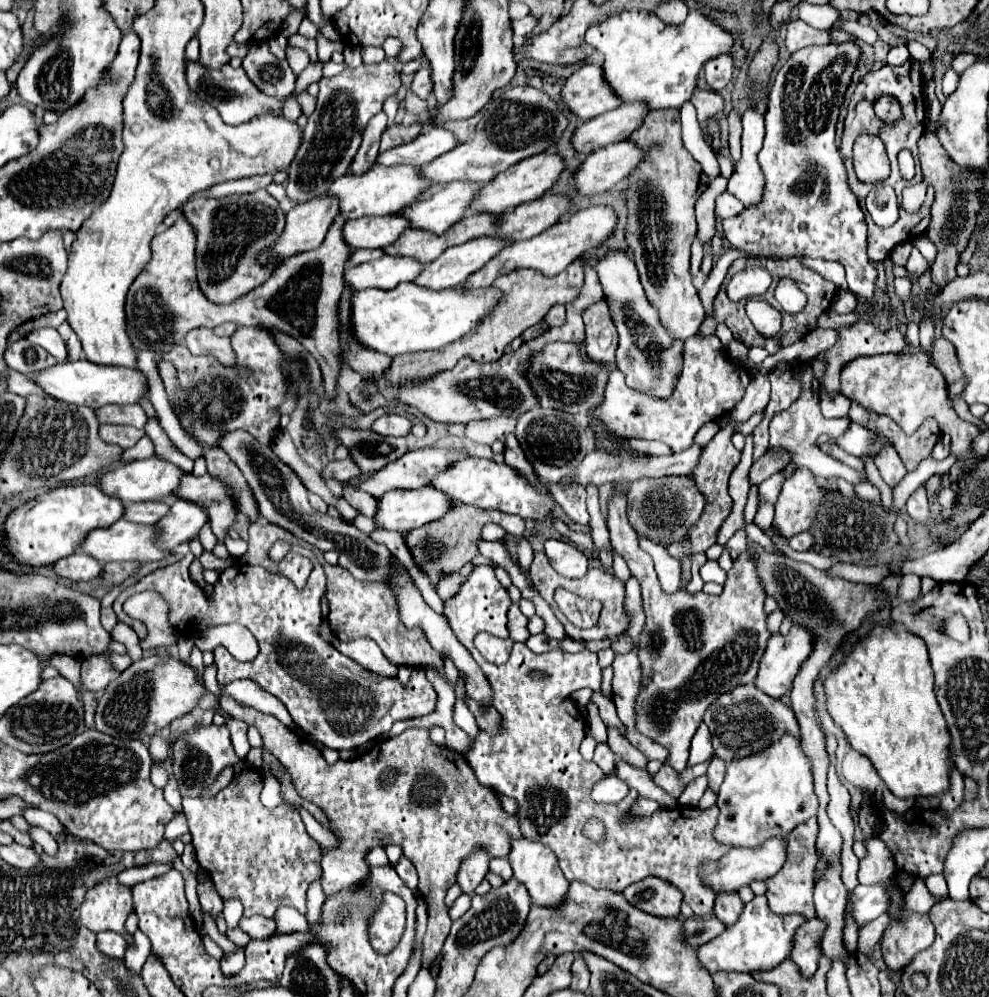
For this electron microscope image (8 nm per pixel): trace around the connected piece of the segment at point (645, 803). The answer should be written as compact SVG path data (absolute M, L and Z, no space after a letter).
M639 798L633 806L633 814L637 816L651 816L655 810L659 808L659 804L655 800L647 800L647 798Z

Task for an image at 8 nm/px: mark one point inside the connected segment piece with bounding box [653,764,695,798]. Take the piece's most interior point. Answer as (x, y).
(672, 782)

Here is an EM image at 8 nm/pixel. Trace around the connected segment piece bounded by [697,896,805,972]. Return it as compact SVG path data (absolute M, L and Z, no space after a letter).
M755 896L749 904L745 904L739 920L725 928L723 934L713 938L711 942L699 946L697 956L699 962L709 970L723 970L723 972L751 972L751 970L769 970L783 962L791 954L793 936L799 924L803 924L805 918L799 918L799 914L771 914L771 908L767 906L765 896Z

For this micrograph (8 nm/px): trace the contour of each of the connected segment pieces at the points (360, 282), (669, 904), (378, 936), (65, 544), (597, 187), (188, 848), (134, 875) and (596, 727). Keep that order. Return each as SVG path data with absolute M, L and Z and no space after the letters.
M385 254L379 260L351 266L345 272L345 284L353 290L363 290L363 288L391 290L399 282L415 280L421 272L423 266L419 266L415 258L391 258L391 254Z
M655 876L627 886L623 890L623 896L639 910L653 916L679 916L679 906L683 900L681 890L675 890L675 886Z
M387 892L379 908L367 922L369 942L379 954L389 954L403 936L406 926L406 906L402 898Z
M59 486L19 506L7 518L7 524L1 534L7 538L9 552L17 558L17 562L31 566L47 566L77 552L79 542L83 542L83 534L89 534L99 526L113 526L117 520L123 518L123 510L125 506L119 498L105 494L97 486Z
M633 140L615 142L591 152L575 174L577 190L581 194L599 194L613 188L639 168L645 154L647 146L639 146Z
M191 842L185 844L185 852L181 854L181 862L183 862L183 866L185 866L189 872L193 872L193 874L199 870L199 864L197 864L197 860L195 860L195 848L193 848Z
M149 864L149 866L139 866L139 868L129 868L123 870L121 874L117 874L117 880L121 880L125 886L135 886L139 882L157 878L159 874L165 874L169 870L169 866L157 866L157 864Z
M592 702L586 706L588 710L588 731L597 743L604 743L608 739L607 727L601 720L597 706Z

